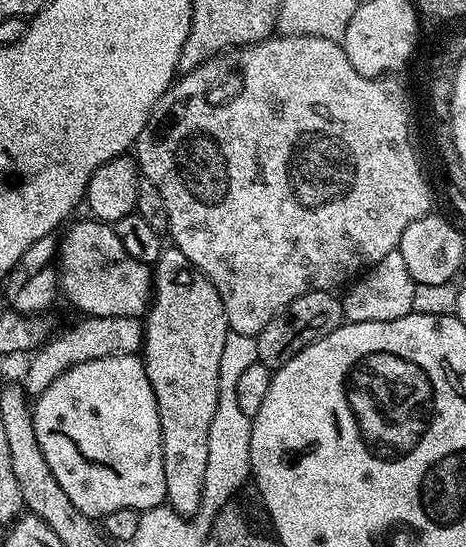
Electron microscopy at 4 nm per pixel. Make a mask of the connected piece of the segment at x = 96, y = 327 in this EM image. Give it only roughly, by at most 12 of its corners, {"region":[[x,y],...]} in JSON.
{"region":[[80,318],[30,356],[26,394],[38,397],[73,365],[134,355],[143,323]]}

